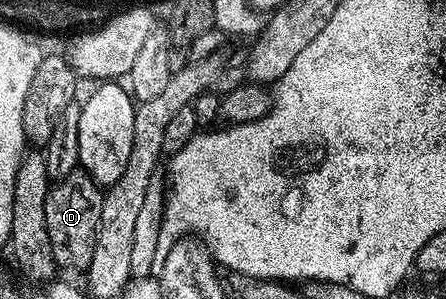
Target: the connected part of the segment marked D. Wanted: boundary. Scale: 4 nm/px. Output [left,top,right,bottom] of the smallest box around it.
[45,174,103,273]

